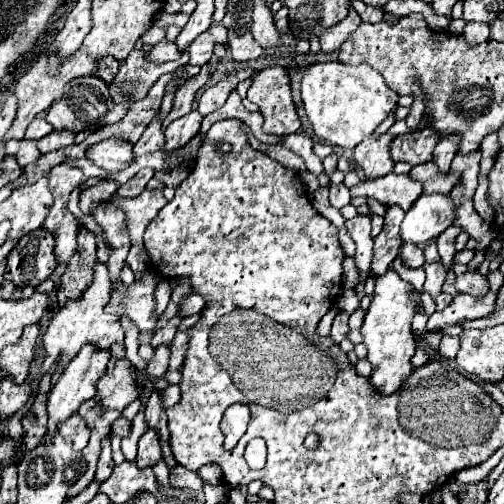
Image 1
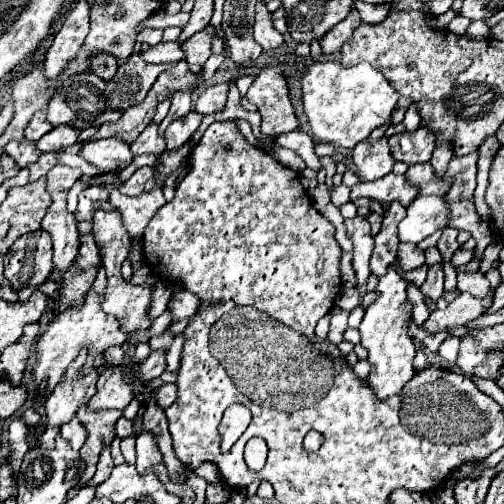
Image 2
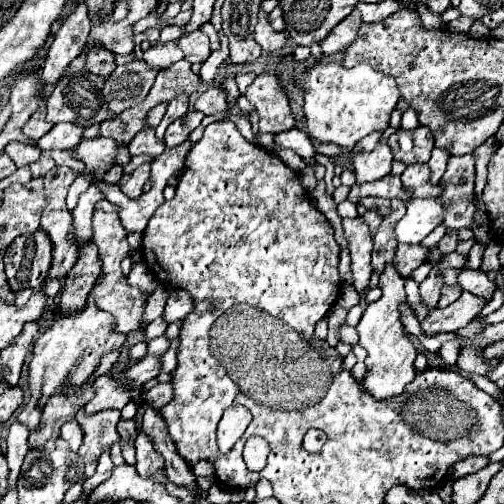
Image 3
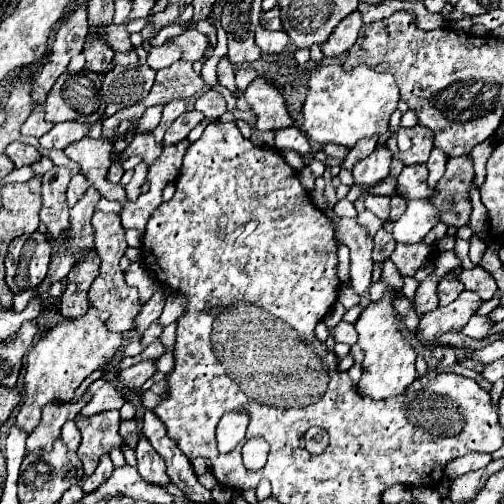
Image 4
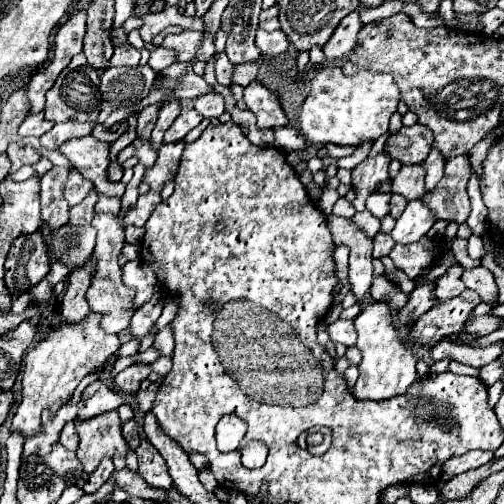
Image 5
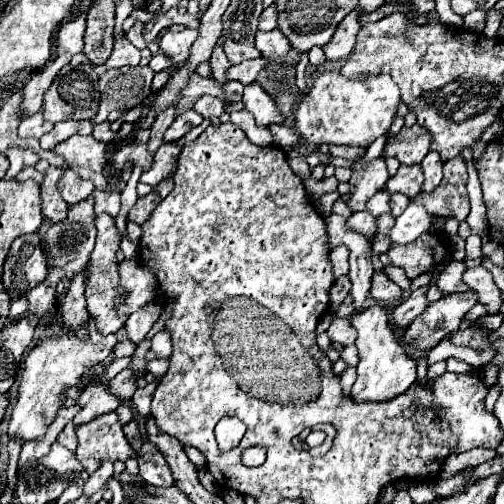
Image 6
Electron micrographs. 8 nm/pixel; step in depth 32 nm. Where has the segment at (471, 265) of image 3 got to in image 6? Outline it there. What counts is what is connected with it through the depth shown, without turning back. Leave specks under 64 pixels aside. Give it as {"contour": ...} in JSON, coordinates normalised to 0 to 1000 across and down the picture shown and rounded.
{"contour":[[[933,466],[925,474],[923,498],[929,514],[944,514],[956,510],[954,472],[946,466]]]}

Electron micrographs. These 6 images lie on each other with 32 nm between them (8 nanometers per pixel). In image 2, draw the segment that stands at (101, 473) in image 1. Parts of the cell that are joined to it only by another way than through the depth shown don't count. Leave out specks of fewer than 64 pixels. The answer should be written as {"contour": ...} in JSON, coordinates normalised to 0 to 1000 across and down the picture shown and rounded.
{"contour":[[[206,885],[202,901],[198,901],[198,913],[194,913],[194,933],[175,960],[190,960],[190,964],[202,960],[206,952],[214,952],[222,929],[226,929],[226,917],[222,917],[222,905],[218,905],[218,885]]]}

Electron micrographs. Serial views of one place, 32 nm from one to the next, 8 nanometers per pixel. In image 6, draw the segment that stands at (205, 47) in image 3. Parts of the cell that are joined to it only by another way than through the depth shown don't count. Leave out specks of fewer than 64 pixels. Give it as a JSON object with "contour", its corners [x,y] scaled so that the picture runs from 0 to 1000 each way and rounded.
{"contour":[[[361,60],[361,63],[325,63],[317,95],[341,111],[341,123],[369,123],[377,111],[377,95],[393,75],[393,60]]]}

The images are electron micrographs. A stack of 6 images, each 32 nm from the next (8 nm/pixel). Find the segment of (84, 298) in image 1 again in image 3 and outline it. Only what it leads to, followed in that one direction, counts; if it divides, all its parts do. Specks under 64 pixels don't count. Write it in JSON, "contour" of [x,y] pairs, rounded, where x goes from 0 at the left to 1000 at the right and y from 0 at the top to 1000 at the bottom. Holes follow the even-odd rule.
{"contour":[[[175,587],[175,603],[147,623],[123,623],[67,683],[63,718],[60,718],[60,794],[40,817],[36,833],[52,841],[56,853],[67,853],[79,841],[79,810],[87,810],[87,794],[127,762],[127,754],[151,754],[151,762],[167,758],[198,722],[198,710],[210,694],[238,690],[250,675],[246,663],[230,659],[230,639],[206,615],[198,615],[183,587]],[[159,714],[159,722],[155,722]]]}

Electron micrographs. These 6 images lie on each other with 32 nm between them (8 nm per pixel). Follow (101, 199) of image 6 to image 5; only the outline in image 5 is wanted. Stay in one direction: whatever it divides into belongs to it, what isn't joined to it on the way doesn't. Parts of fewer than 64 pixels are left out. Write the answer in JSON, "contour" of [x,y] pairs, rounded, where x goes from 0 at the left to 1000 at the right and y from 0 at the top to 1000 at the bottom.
{"contour":[[[202,389],[194,393],[190,401],[190,421],[222,421],[222,425],[234,425],[238,421],[238,397],[234,393],[214,393],[214,389]]]}

